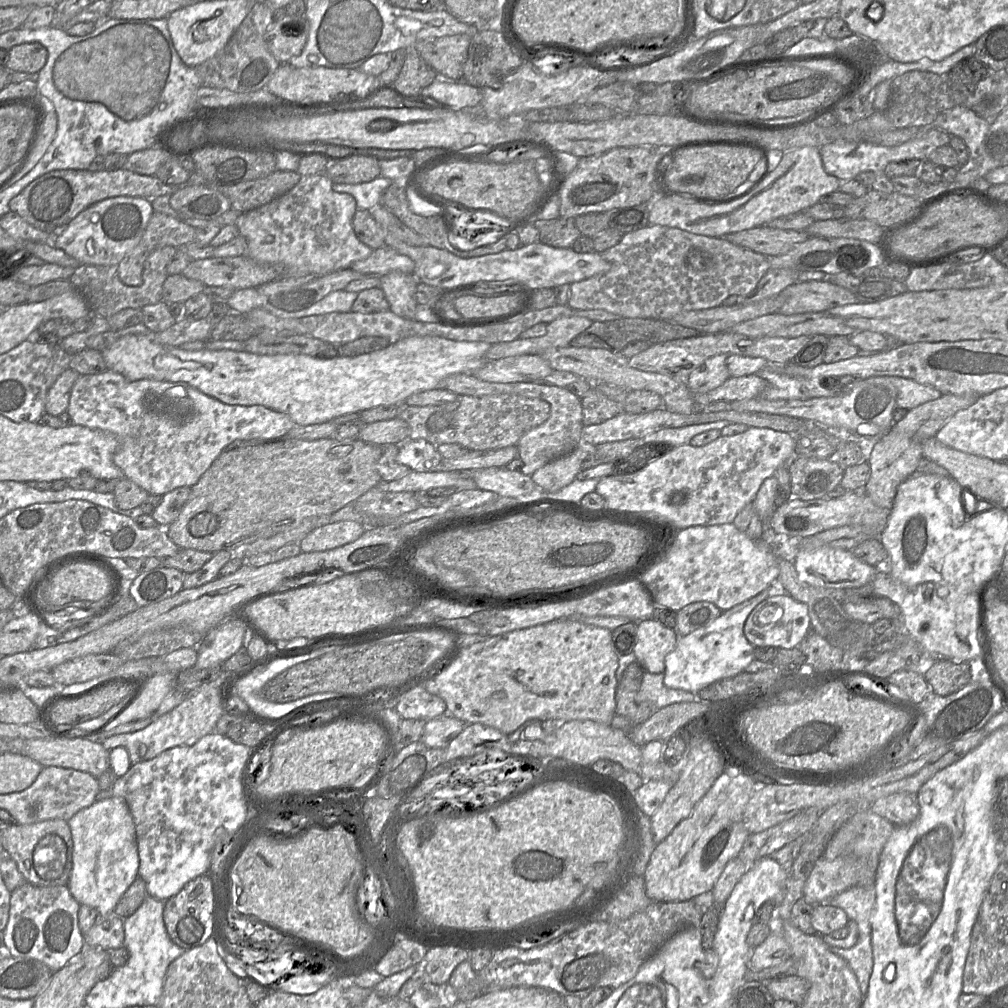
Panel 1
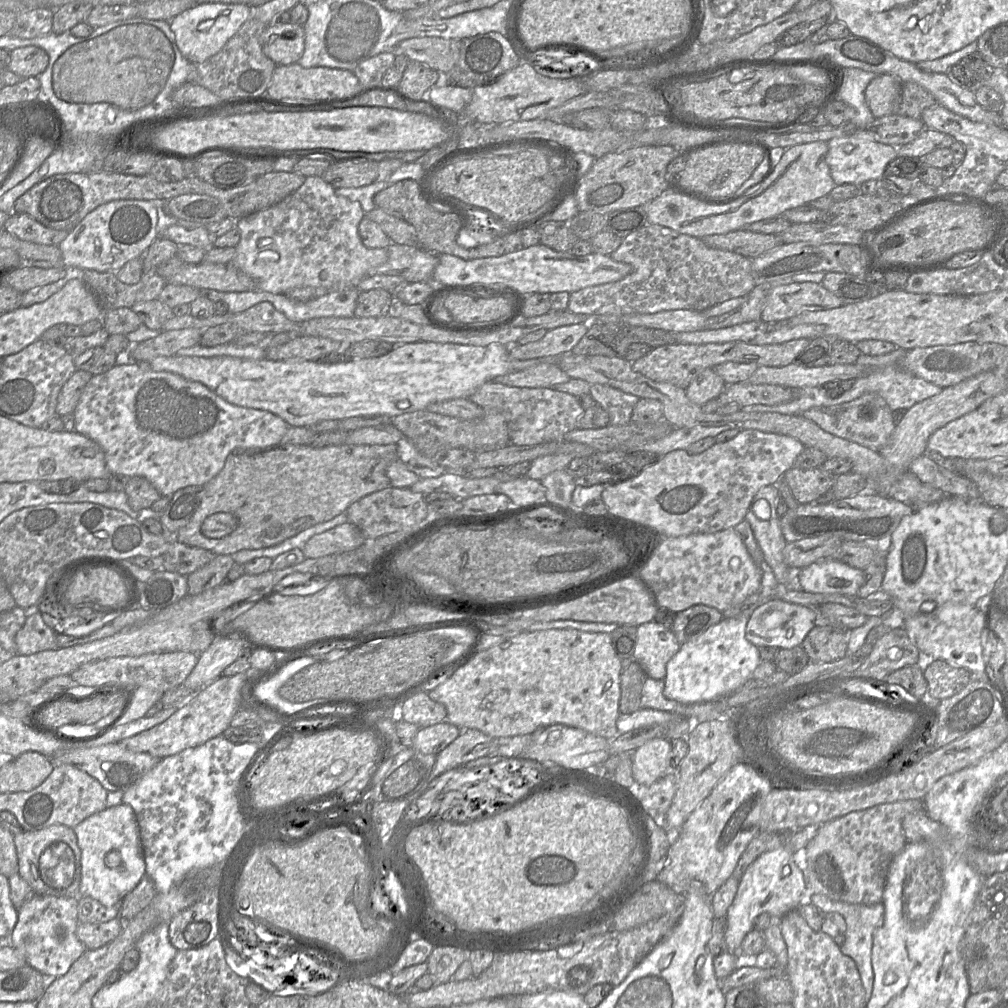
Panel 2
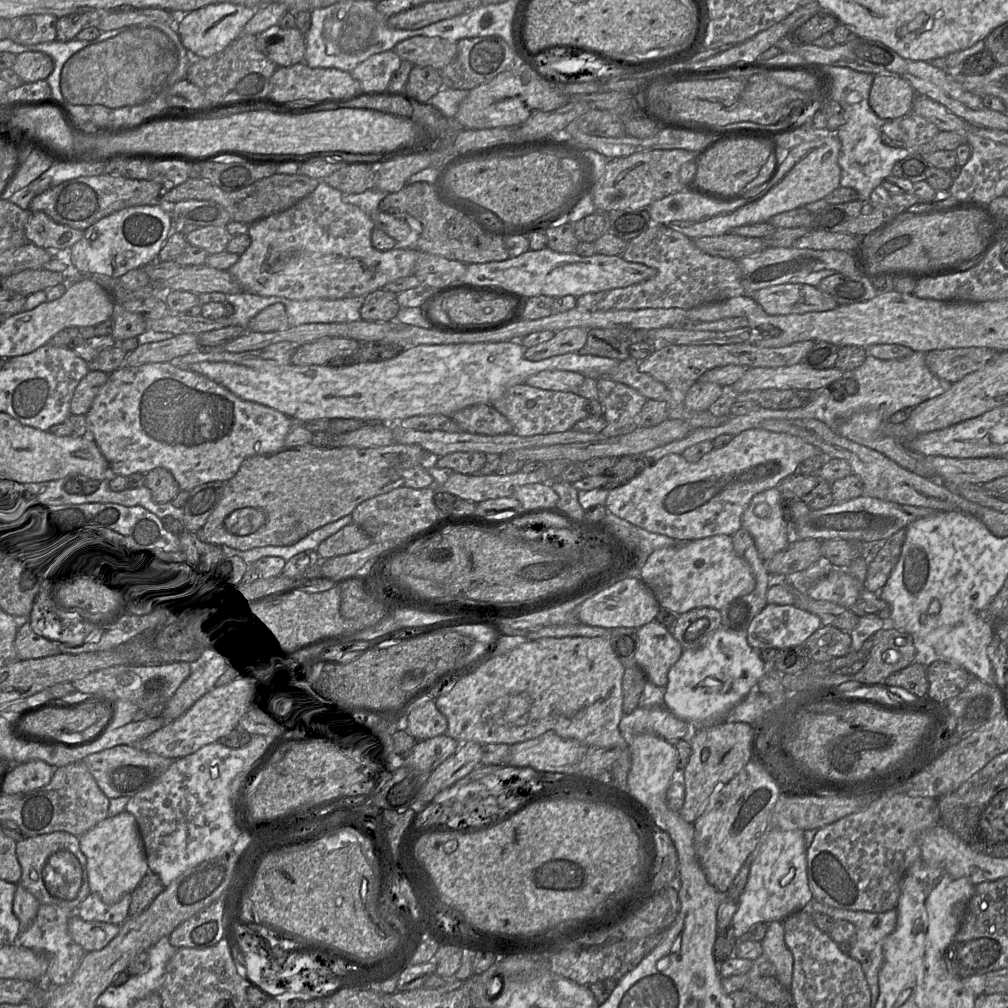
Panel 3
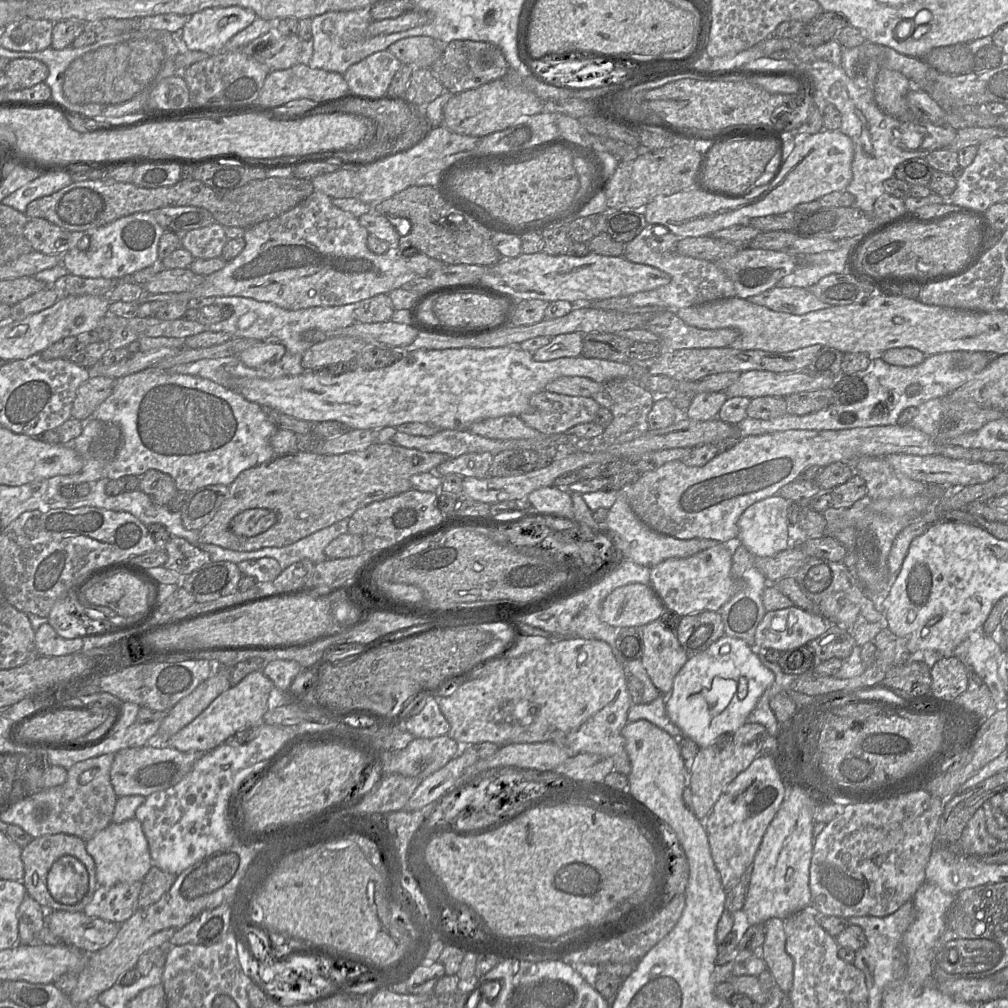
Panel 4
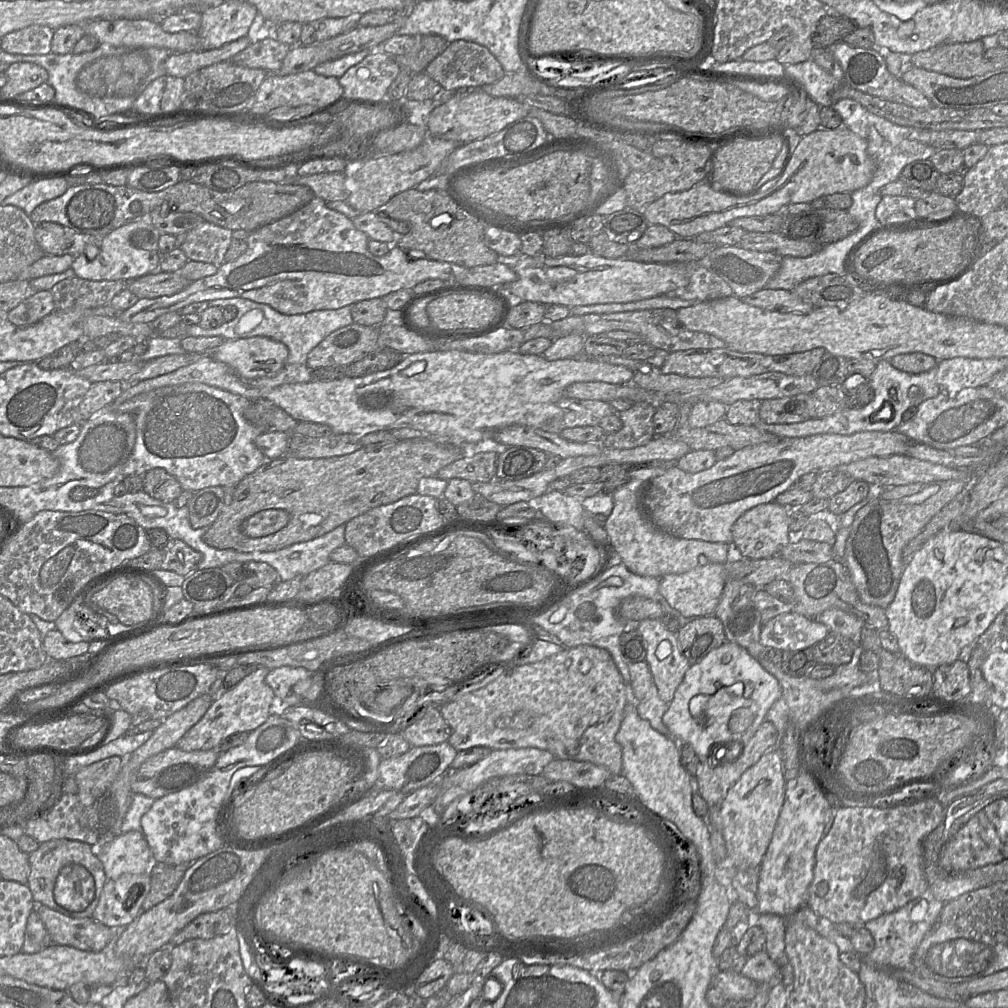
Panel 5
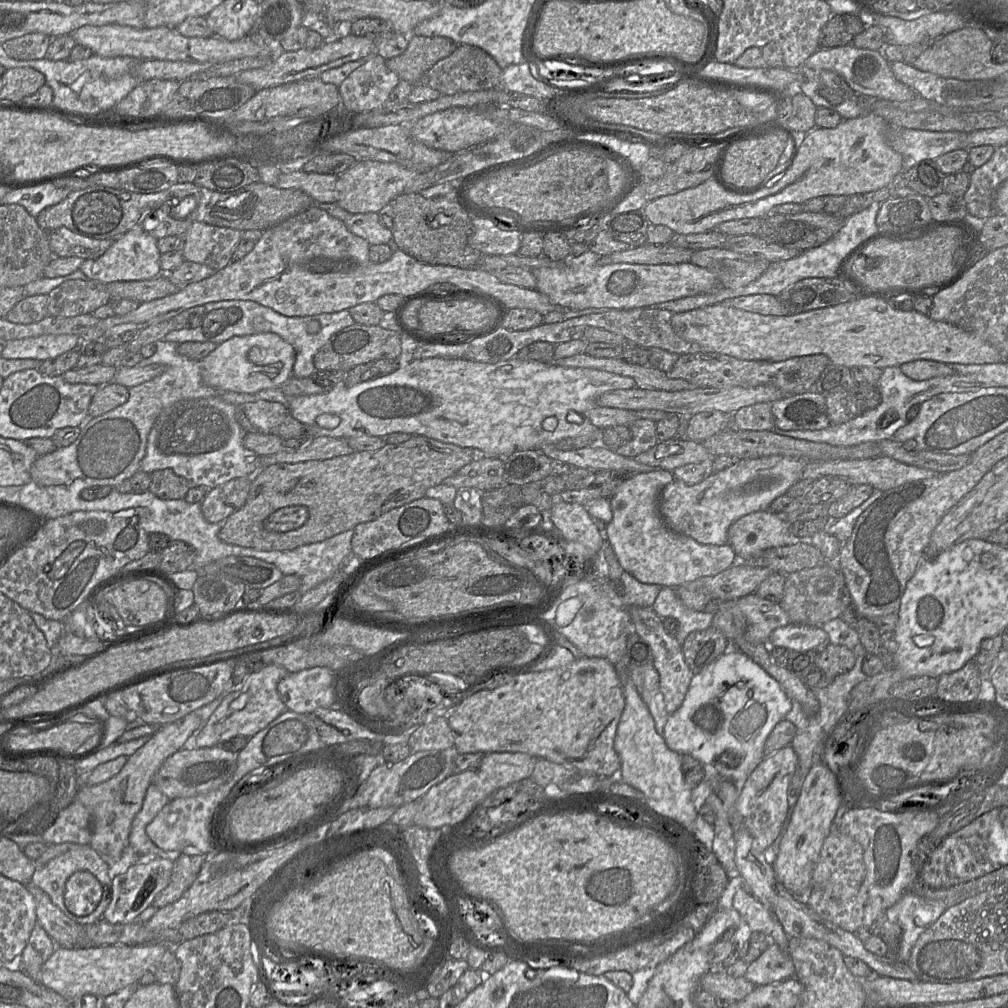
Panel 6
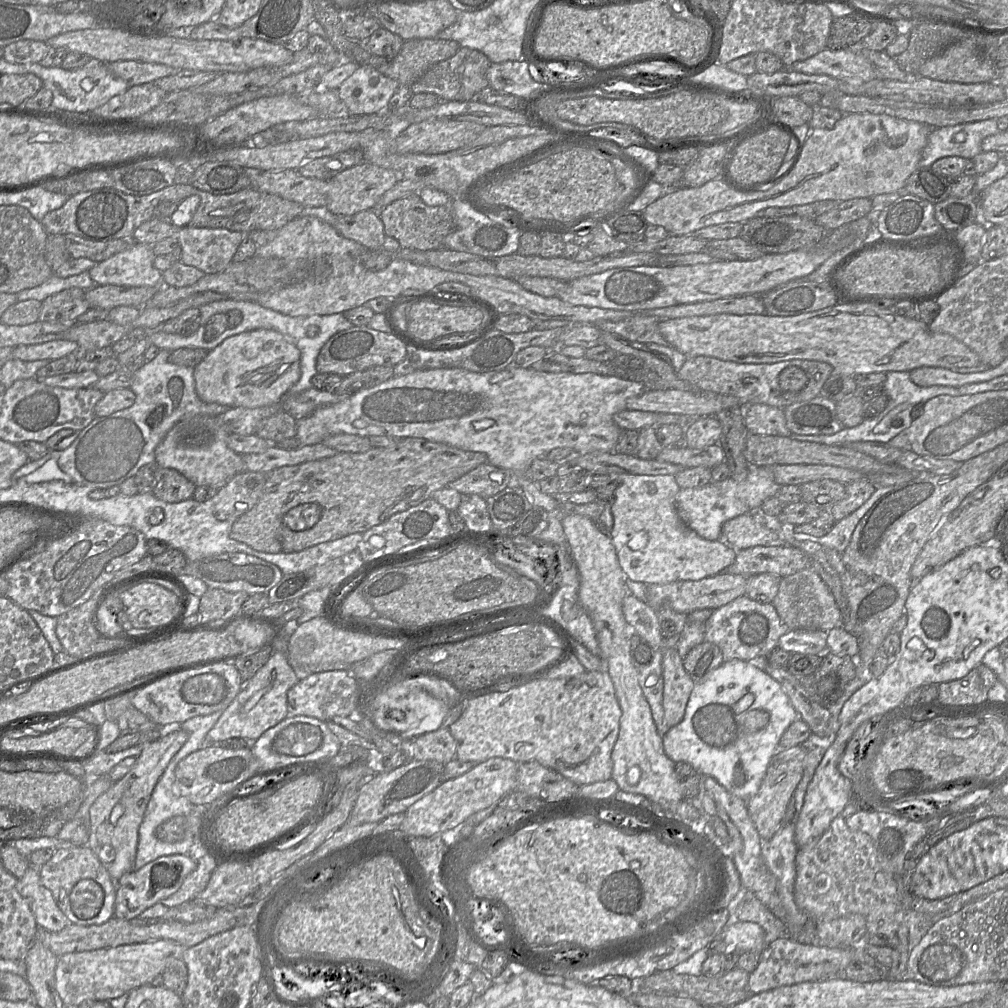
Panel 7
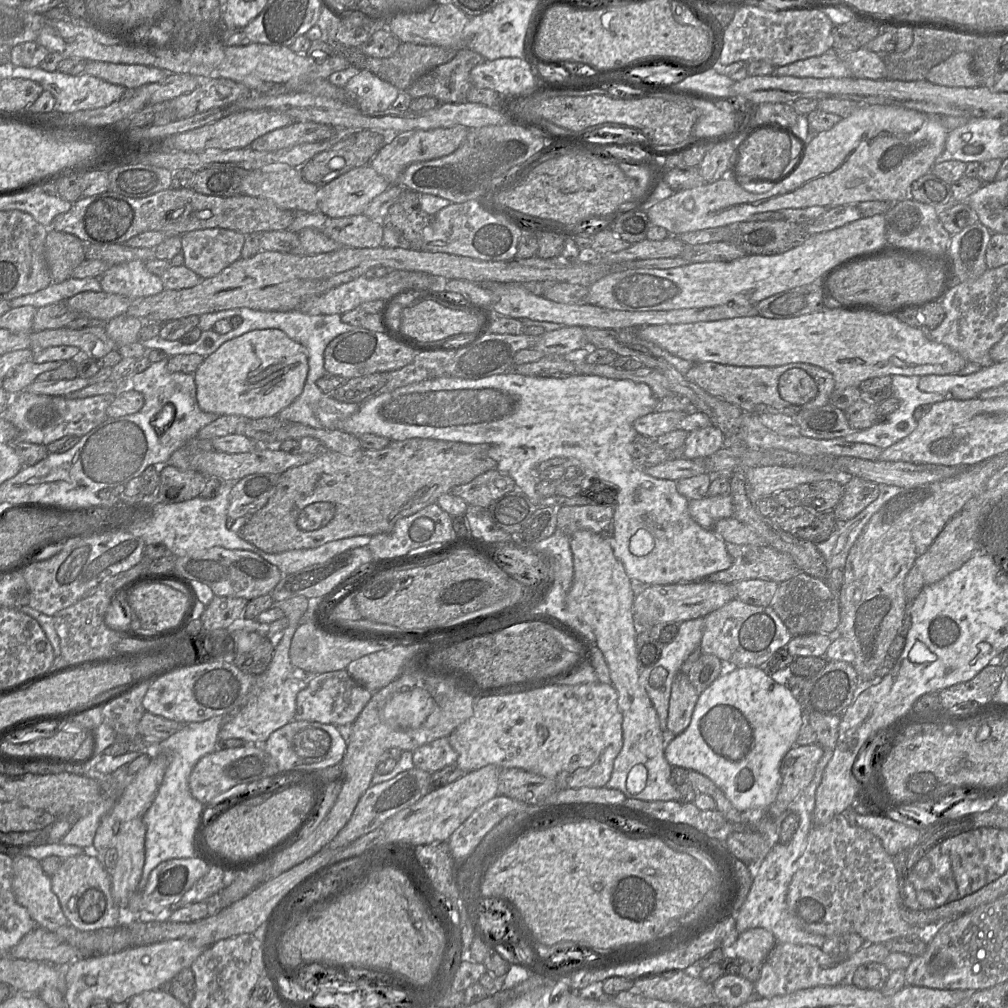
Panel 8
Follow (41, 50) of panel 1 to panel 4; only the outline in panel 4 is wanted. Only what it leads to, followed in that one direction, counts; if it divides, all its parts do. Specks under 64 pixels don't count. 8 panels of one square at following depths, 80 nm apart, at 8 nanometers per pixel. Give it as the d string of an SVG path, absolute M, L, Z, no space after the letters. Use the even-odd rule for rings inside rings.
M16 58L10 60L5 73L9 78L9 84L5 87L5 91L13 91L45 82L49 75L49 69L37 59Z

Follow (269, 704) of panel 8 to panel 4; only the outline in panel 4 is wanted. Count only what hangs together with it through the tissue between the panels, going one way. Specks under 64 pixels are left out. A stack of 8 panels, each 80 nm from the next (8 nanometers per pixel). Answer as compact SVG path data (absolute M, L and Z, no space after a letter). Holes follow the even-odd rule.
M262 671L248 674L237 685L217 696L193 721L170 737L165 745L181 752L208 752L240 730L261 726L273 687Z

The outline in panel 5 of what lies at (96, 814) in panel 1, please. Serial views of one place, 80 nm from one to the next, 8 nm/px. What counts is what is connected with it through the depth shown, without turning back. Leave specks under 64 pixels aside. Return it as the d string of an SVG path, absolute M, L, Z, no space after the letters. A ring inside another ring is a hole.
M129 831L104 840L96 848L107 879L123 874L142 874L152 865L152 854L142 831Z

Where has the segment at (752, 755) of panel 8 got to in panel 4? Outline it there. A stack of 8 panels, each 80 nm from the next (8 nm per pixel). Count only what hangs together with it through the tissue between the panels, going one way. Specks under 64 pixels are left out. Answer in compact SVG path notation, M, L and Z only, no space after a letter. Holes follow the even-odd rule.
M724 635L705 651L688 658L675 676L671 692L664 695L666 711L671 721L682 730L683 735L692 739L699 748L723 744L729 741L729 735L747 722L760 697L774 682L774 674L762 664L757 649L741 639Z

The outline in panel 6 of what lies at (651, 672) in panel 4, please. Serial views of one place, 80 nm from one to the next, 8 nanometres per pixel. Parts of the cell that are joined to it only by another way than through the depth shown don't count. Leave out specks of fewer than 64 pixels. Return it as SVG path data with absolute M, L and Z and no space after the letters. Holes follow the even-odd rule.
M631 607L629 613L636 633L651 647L653 664L660 677L660 690L663 694L665 708L671 715L682 705L694 674L685 662L681 645L675 636L666 632L662 618L652 607Z

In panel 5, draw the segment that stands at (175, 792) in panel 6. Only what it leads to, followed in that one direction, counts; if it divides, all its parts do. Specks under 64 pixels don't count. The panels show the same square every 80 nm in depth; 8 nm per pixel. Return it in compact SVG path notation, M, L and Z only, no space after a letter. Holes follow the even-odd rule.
M177 747L153 755L138 770L131 785L132 792L133 794L143 794L153 799L178 792L212 774L218 755L219 753L216 750L185 752Z

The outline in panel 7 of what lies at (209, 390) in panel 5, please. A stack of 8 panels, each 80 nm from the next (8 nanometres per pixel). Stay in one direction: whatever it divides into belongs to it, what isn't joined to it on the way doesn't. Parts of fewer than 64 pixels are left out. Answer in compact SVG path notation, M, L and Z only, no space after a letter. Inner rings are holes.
M194 416L177 423L159 443L155 450L155 466L172 468L192 481L196 486L220 489L235 475L245 472L243 455L228 446L230 434L221 417Z

